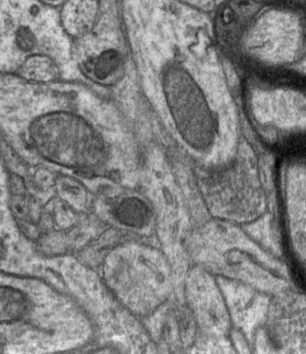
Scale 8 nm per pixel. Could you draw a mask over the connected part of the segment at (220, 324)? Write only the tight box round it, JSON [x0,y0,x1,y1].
[185,264,233,337]

